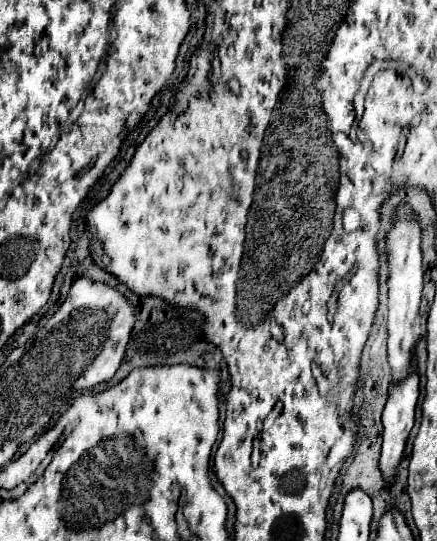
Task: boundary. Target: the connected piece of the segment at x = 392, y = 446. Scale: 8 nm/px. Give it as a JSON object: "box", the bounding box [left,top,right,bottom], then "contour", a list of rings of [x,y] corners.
{"box":[381,366,419,480],"contour":[[[415,366],[415,374],[411,378],[407,378],[407,382],[399,382],[399,386],[395,386],[395,382],[391,382],[389,386],[389,400],[385,404],[383,410],[383,448],[381,448],[381,472],[387,480],[393,480],[395,476],[395,466],[401,460],[407,436],[413,428],[415,422],[415,404],[419,398],[419,372]]]}

